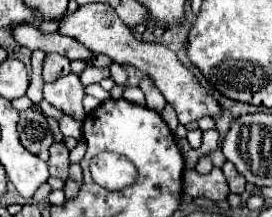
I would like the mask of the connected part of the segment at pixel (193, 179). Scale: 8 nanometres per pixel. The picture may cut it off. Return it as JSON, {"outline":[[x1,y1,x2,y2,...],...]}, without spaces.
{"outline":[[195,169,183,172,183,192,191,197,207,197,211,201,225,199,229,195,229,185,221,169,213,169,207,175,201,175]]}

